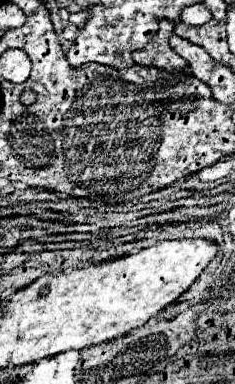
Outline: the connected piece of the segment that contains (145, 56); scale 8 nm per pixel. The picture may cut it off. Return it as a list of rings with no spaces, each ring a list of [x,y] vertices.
[[[161,19],[155,43],[145,49],[133,51],[133,61],[139,65],[155,65],[167,71],[183,71],[185,59],[181,59],[173,49],[169,49],[169,35],[173,35],[173,23]]]

